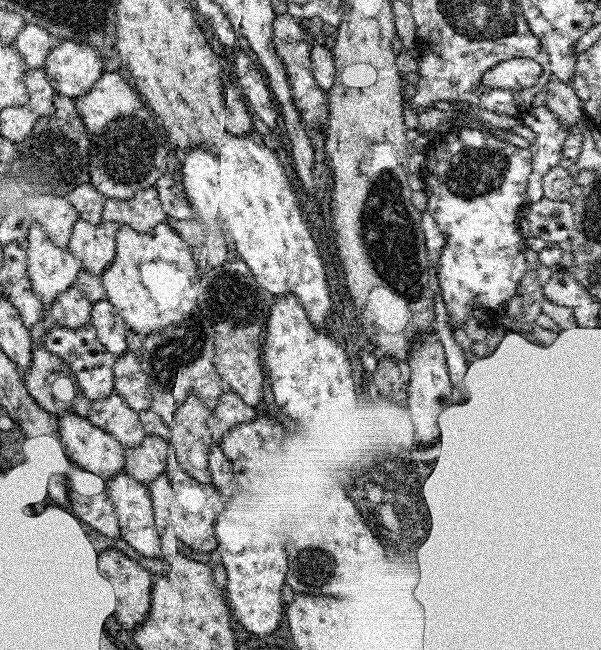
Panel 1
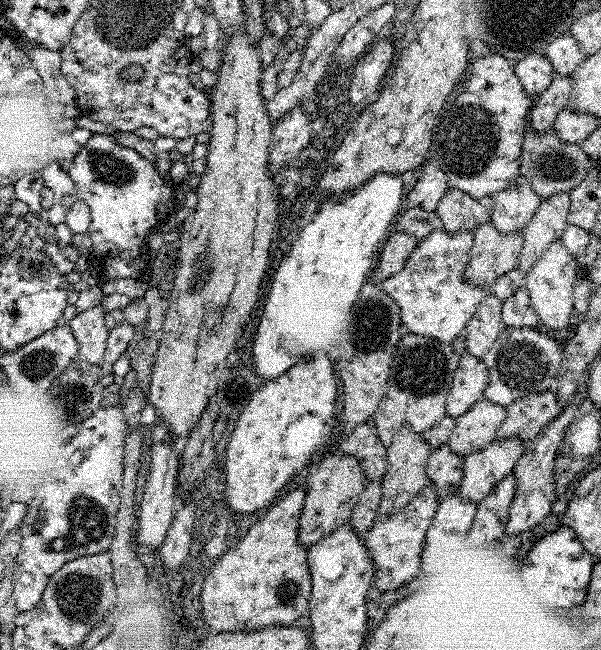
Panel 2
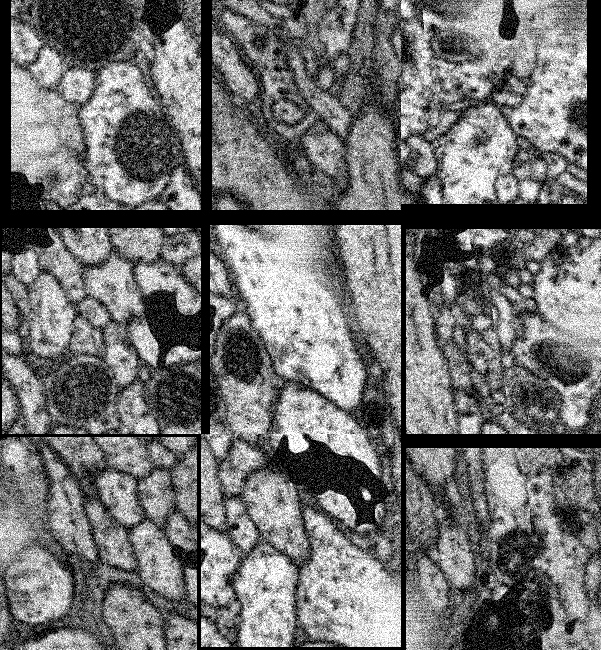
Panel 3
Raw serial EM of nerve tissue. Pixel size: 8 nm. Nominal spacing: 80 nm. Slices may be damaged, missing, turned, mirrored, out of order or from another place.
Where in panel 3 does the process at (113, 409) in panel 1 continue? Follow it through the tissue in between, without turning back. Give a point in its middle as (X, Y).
(126, 451)

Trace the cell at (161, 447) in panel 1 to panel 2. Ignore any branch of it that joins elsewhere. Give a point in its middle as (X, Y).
(444, 468)

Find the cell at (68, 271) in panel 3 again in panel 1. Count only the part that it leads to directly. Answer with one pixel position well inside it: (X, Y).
(57, 216)

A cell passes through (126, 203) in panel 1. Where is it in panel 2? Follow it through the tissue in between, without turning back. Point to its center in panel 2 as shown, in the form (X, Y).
(458, 212)

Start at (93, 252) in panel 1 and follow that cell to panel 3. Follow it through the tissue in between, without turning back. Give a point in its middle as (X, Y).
(113, 284)

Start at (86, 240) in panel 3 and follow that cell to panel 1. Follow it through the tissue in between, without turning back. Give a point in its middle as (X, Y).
(88, 203)

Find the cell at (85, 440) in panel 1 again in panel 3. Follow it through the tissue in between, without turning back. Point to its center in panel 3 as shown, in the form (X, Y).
(118, 491)

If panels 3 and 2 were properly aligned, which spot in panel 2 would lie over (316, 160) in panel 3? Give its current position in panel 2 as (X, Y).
(296, 155)

